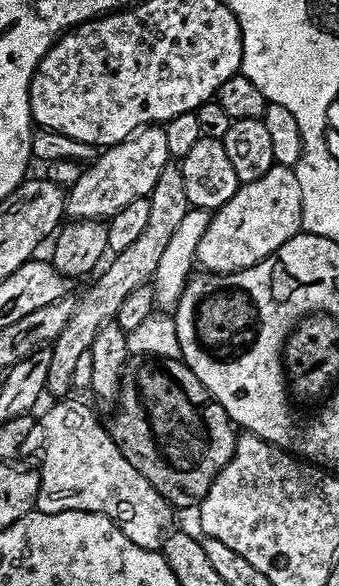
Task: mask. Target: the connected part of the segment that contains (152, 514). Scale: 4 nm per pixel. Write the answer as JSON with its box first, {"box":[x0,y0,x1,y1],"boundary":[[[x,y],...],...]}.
{"box":[37,399,172,549],"boundary":[[[59,399],[43,414],[42,420],[40,416],[40,432],[42,428],[43,440],[37,511],[56,514],[64,510],[80,510],[104,514],[109,520],[116,522],[116,526],[120,526],[120,530],[124,530],[124,534],[128,534],[128,538],[132,538],[136,546],[161,549],[164,539],[162,528],[171,527],[169,526],[170,512],[172,513],[170,501],[158,493],[156,486],[152,486],[152,482],[148,482],[148,478],[144,478],[144,474],[140,474],[140,470],[136,470],[136,466],[132,466],[132,462],[124,458],[124,454],[120,454],[116,442],[110,437],[109,427],[98,421],[97,414],[88,405],[70,399]]]}

